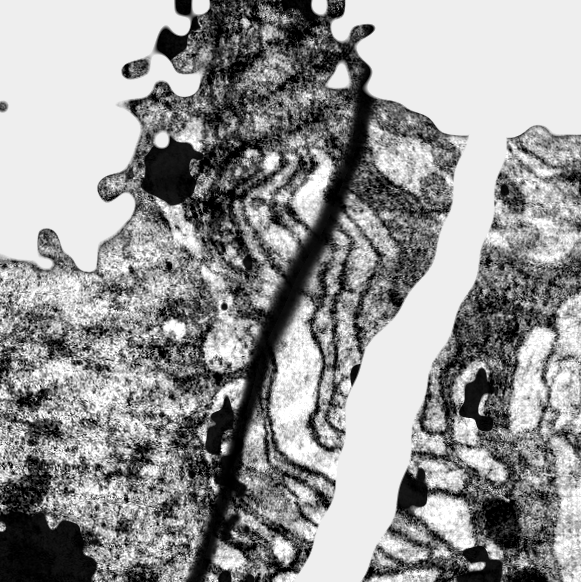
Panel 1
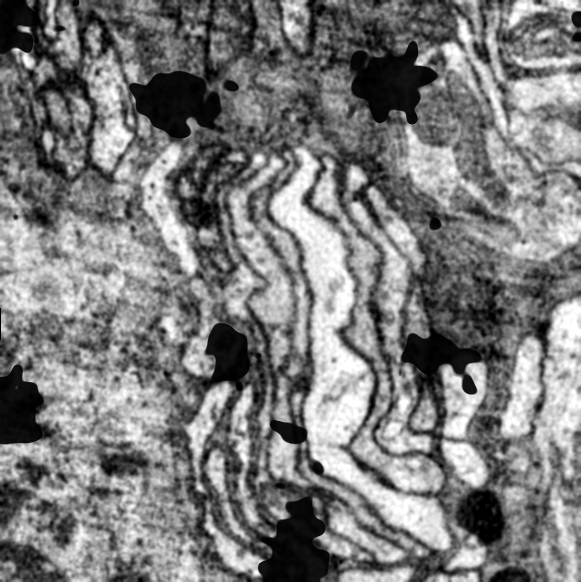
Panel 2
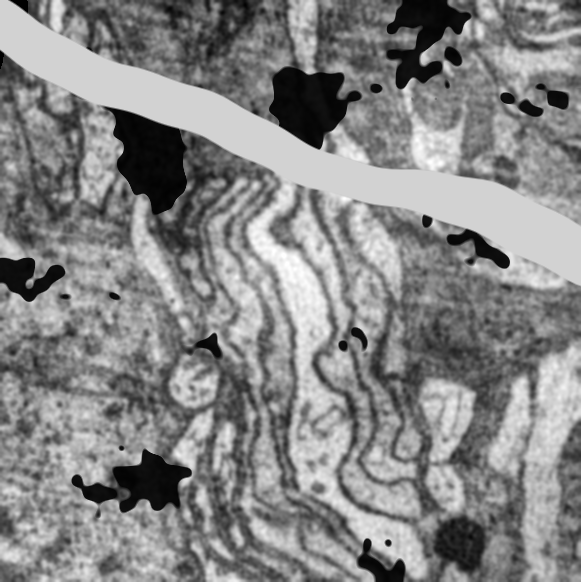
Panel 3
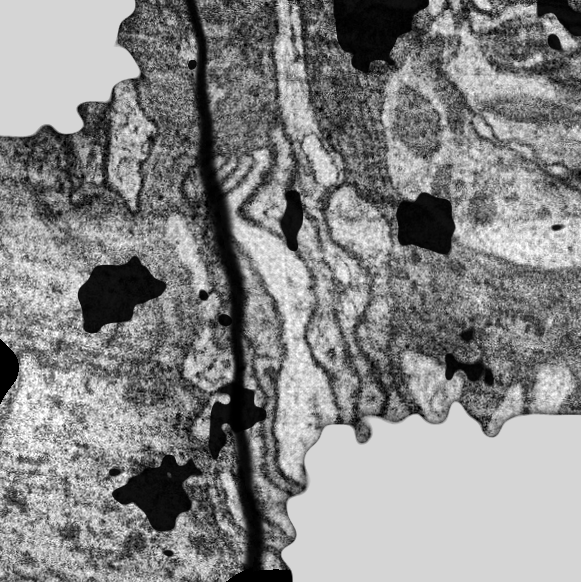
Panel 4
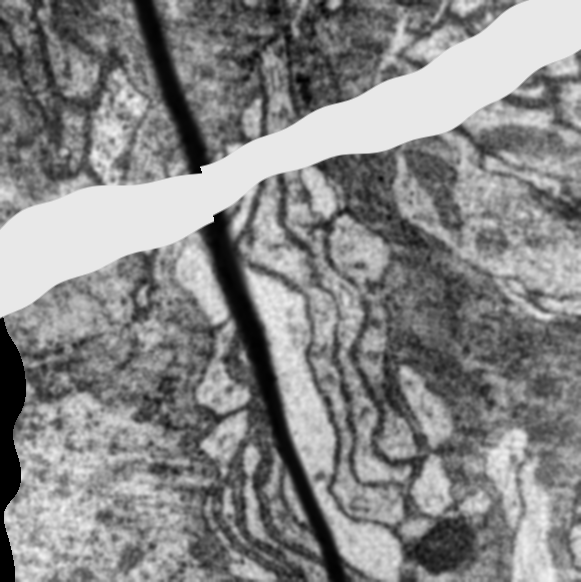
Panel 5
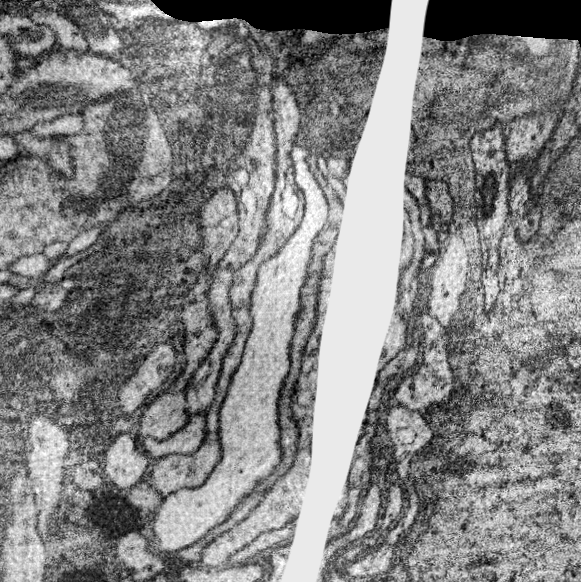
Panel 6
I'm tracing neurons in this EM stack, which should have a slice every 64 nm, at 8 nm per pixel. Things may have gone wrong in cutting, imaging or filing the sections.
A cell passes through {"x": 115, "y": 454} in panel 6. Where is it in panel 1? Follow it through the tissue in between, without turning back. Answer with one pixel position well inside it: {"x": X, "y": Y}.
{"x": 480, "y": 460}

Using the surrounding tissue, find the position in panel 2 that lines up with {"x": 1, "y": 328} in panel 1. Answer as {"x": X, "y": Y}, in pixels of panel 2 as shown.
{"x": 7, "y": 331}

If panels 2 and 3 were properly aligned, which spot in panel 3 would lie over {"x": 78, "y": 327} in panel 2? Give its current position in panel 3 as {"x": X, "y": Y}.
{"x": 69, "y": 350}

